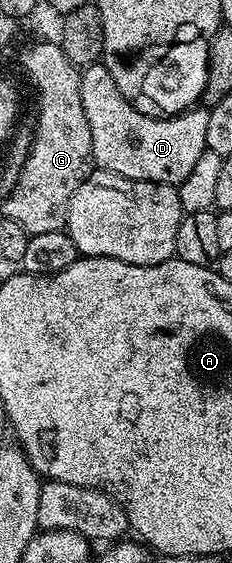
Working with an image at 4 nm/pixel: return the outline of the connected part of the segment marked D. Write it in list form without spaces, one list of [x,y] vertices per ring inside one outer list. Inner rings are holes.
[[[101,61],[82,68],[81,105],[85,109],[85,121],[89,121],[89,133],[93,141],[93,163],[98,170],[112,171],[121,177],[129,177],[137,181],[153,181],[154,183],[169,183],[178,185],[189,177],[193,164],[201,158],[201,153],[207,150],[205,128],[209,125],[209,110],[188,109],[170,117],[156,117],[141,113],[117,89],[117,81],[113,81],[113,73]]]

